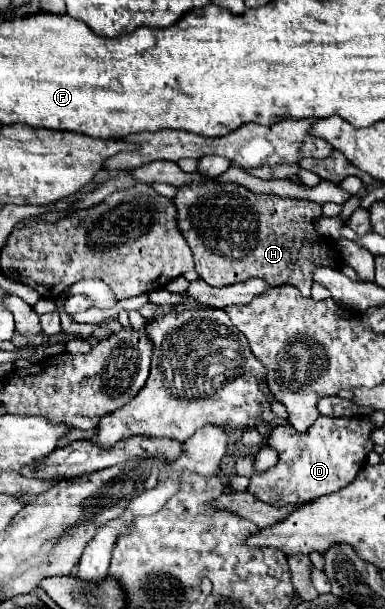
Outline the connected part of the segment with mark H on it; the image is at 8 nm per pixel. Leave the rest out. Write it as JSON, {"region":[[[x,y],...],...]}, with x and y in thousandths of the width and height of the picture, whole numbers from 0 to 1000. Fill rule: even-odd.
{"region":[[[535,296],[535,299],[499,299],[483,305],[468,305],[452,325],[452,335],[462,342],[468,378],[504,414],[509,447],[545,470],[592,470],[592,466],[634,463],[649,456],[681,456],[701,470],[758,466],[790,486],[805,486],[810,447],[816,447],[810,440],[883,437],[883,424],[873,424],[868,404],[857,407],[857,401],[847,401],[836,388],[826,388],[826,381],[816,378],[816,361],[836,355],[836,338],[821,332],[655,319],[649,312],[618,302],[577,302],[577,299]]]}

